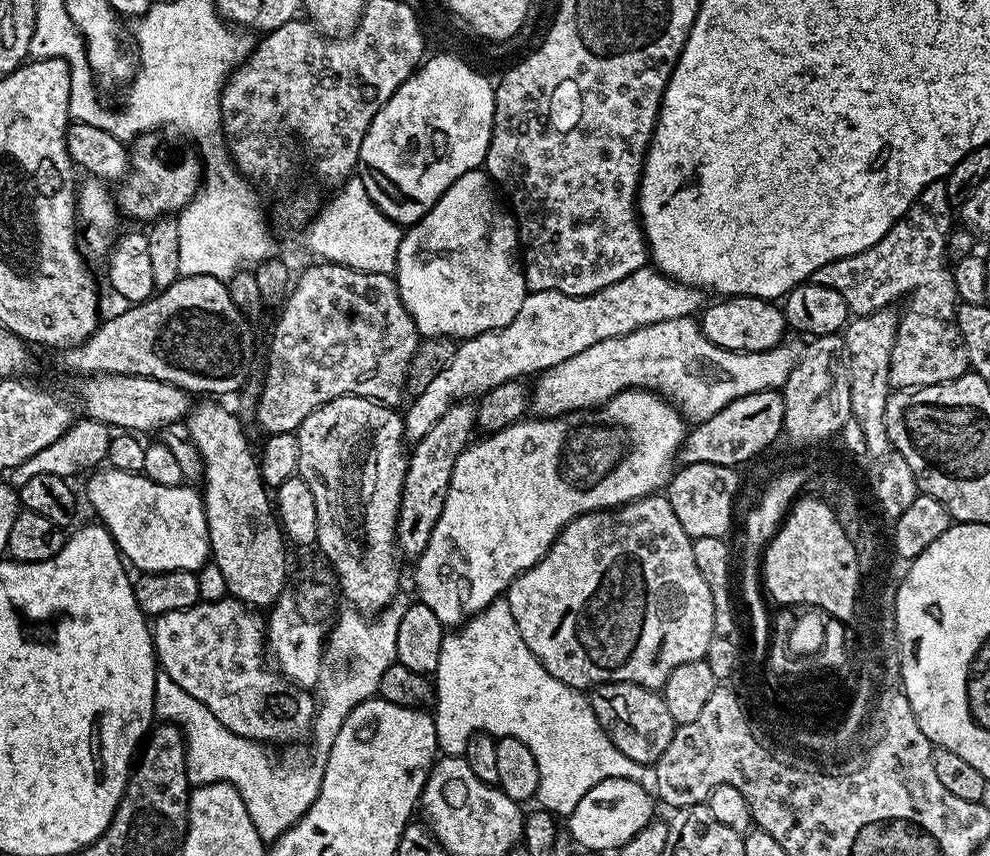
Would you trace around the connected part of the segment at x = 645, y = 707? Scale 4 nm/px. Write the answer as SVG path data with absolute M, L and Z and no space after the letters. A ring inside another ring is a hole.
M609 682L591 693L590 703L614 747L626 758L642 766L655 765L656 759L662 754L662 750L666 750L678 727L663 695L641 688L639 684Z

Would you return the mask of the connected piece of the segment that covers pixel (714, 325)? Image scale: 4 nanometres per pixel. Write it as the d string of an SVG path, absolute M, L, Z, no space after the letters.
M729 296L715 302L717 304L709 303L703 309L698 320L704 336L710 338L714 346L722 346L731 352L765 352L785 343L784 332L789 331L788 319L779 303L753 296Z

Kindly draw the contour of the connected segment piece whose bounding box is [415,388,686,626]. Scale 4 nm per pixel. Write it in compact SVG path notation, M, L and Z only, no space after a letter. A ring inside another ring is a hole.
M627 388L614 398L610 398L599 408L589 408L583 412L571 412L565 416L551 418L525 418L508 428L492 435L485 435L482 440L469 443L464 453L454 462L454 474L450 474L450 486L446 494L446 502L442 506L442 514L430 534L424 553L415 561L416 592L419 603L430 606L434 614L438 614L441 624L460 626L469 618L488 607L501 594L507 593L508 585L528 568L538 563L552 543L556 541L560 531L574 518L585 516L588 512L602 512L609 508L618 508L632 500L641 500L643 496L659 493L667 485L678 460L680 447L684 445L686 435L685 417L681 416L663 396L656 395L643 388Z

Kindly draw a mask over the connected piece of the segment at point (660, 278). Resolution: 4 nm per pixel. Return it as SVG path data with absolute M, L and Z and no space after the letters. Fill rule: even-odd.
M652 266L634 270L634 274L626 274L626 278L585 296L567 296L561 292L529 292L524 297L522 310L518 310L514 322L510 322L505 328L495 328L493 332L483 332L459 341L454 362L450 362L450 366L446 366L446 370L442 370L442 374L438 374L438 378L434 378L434 382L430 382L430 386L422 390L422 394L415 396L408 412L403 413L405 437L412 442L422 439L434 426L434 422L438 422L446 414L446 410L450 410L450 406L480 398L496 386L502 386L502 382L529 378L532 375L535 377L548 368L558 366L558 362L574 358L574 354L582 354L582 350L586 350L586 346L594 346L594 342L625 336L642 326L670 318L695 317L705 304L706 296L701 289L692 288L689 284L679 284Z

